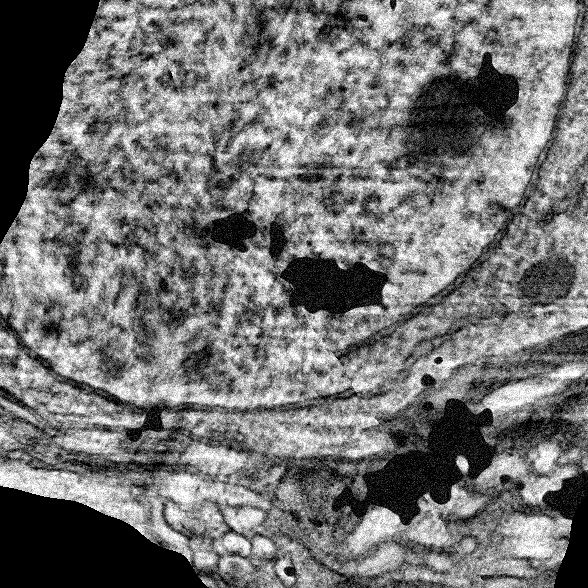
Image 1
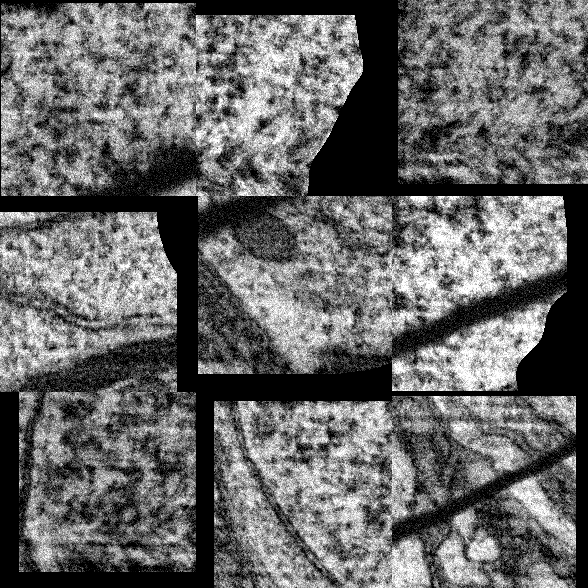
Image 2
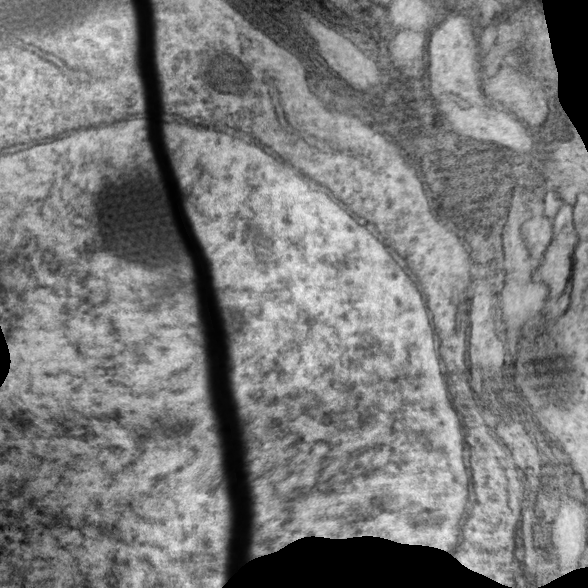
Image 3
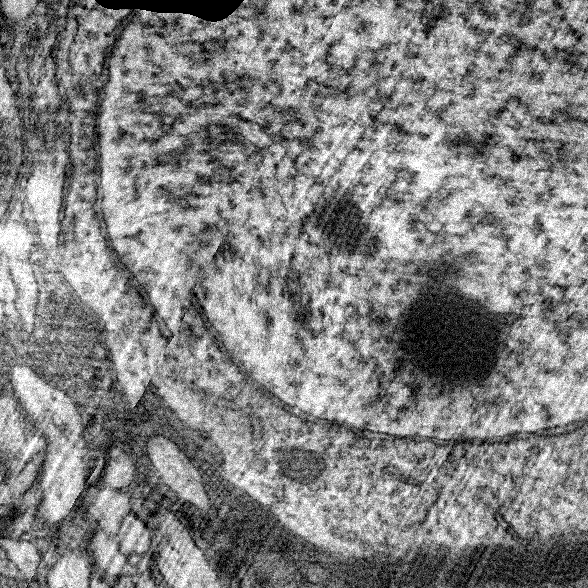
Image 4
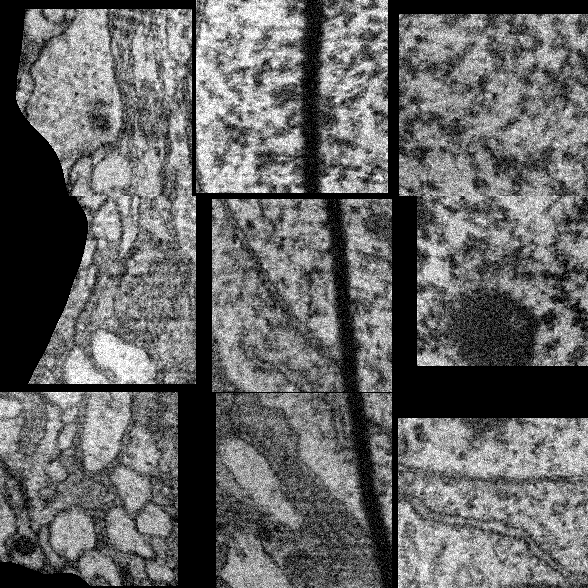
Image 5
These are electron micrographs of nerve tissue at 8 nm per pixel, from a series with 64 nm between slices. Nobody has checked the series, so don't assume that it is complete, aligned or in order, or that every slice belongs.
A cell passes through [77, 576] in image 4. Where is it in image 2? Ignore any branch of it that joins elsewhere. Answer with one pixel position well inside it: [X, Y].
[404, 556]

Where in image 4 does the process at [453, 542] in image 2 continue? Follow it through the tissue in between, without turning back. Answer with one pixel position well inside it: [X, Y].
[107, 558]

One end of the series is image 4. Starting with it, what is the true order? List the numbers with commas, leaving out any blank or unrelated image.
4, 3, 5, 1, 2

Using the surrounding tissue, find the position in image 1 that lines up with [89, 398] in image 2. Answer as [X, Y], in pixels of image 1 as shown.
[43, 297]

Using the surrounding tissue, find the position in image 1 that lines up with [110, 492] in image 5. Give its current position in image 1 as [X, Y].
[501, 496]

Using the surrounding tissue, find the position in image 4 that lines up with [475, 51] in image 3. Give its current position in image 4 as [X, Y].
[45, 483]

